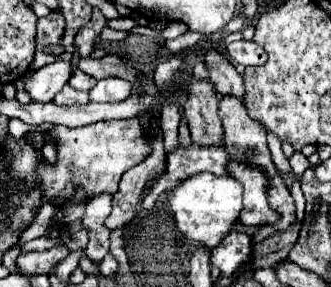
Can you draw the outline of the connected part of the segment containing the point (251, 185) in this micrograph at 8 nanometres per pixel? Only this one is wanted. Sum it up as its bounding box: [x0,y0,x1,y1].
[229,160,275,224]

